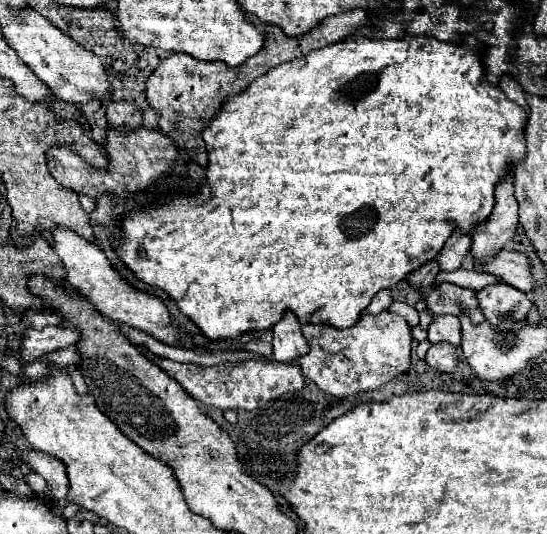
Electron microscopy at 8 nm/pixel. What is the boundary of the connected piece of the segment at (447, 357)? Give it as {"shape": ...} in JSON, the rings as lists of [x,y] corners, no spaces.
{"shape":[[[435,343],[429,349],[425,361],[431,367],[435,367],[437,371],[443,371],[443,373],[453,373],[455,367],[457,367],[457,363],[459,363],[457,361],[457,351],[449,343]]]}

